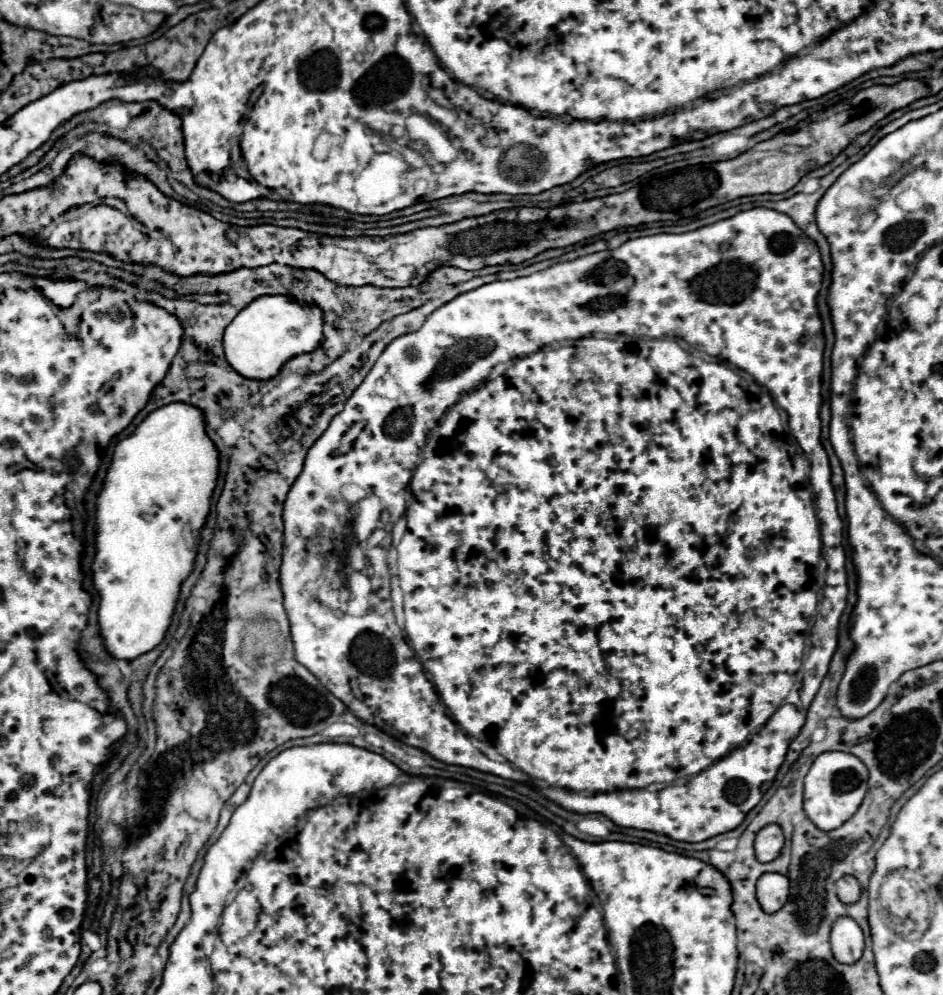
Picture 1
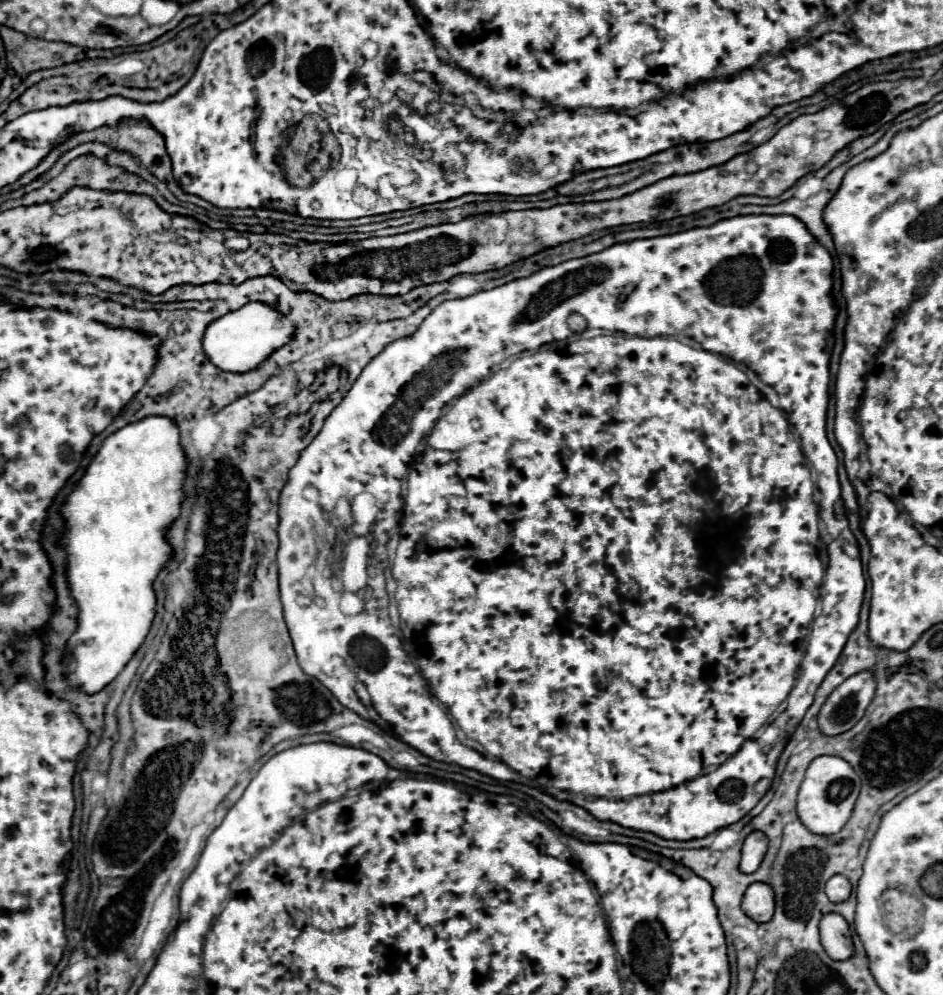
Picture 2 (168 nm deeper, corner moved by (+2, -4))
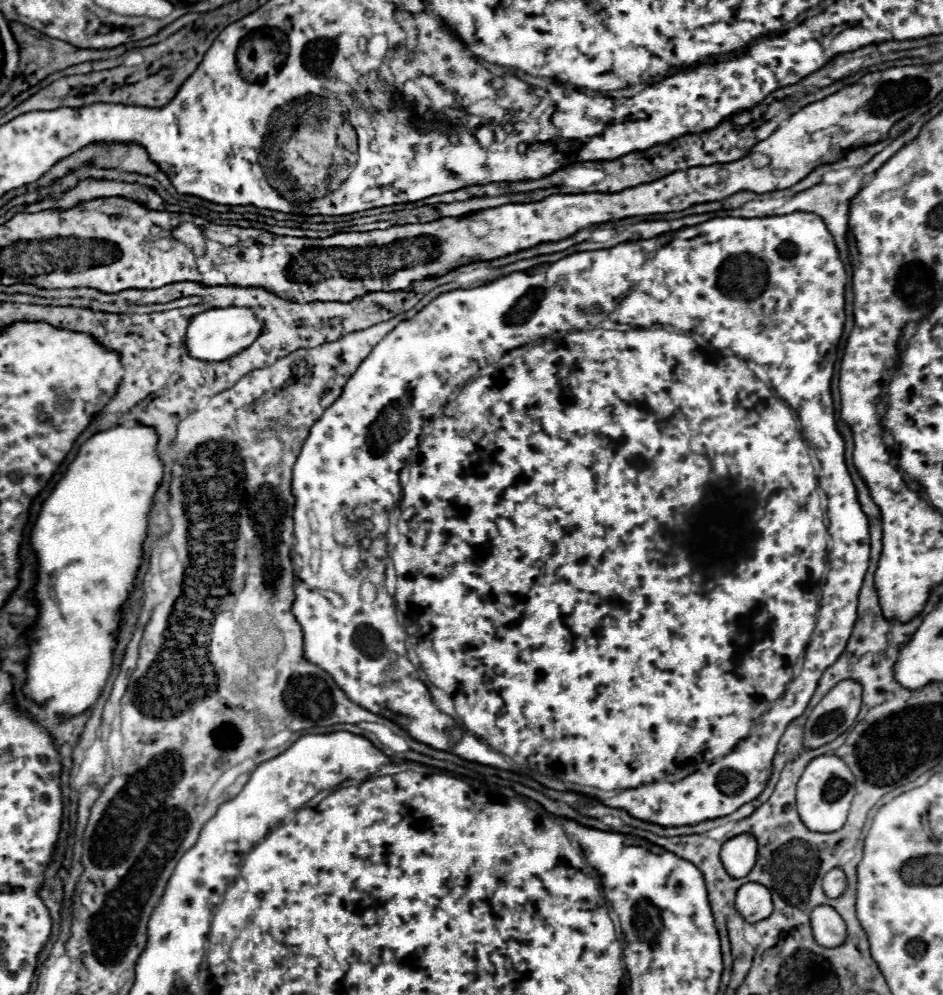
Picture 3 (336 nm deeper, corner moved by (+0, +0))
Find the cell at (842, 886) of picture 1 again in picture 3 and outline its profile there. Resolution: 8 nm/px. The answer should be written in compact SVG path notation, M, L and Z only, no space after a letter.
M832 869L822 879L822 889L828 897L840 897L846 889L846 875L842 869Z

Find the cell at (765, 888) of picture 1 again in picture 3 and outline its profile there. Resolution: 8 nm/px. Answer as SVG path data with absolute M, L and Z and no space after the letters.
M744 883L736 893L736 911L746 923L756 923L772 913L772 897L760 883Z

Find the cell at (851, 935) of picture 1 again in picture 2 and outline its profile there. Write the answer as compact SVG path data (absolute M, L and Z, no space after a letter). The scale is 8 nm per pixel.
M828 913L820 921L820 941L826 953L834 961L844 961L852 957L854 945L852 945L852 935L846 919L838 913Z

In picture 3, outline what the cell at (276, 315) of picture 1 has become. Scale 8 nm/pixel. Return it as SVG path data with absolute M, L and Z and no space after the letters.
M226 307L226 309L208 309L204 313L198 313L190 319L186 329L186 351L194 359L202 361L224 361L228 357L234 357L260 335L262 321L256 321L252 313L244 307Z

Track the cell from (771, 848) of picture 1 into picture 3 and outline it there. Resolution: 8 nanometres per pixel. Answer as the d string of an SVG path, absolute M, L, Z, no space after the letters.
M746 833L728 839L720 849L720 859L726 873L734 879L746 877L756 863L756 849L756 839L748 837Z

